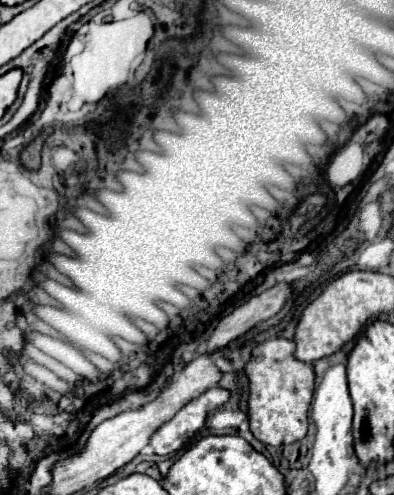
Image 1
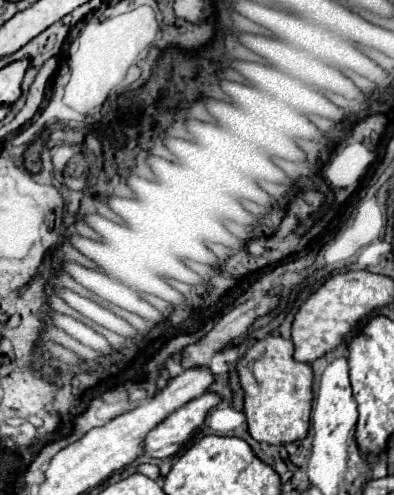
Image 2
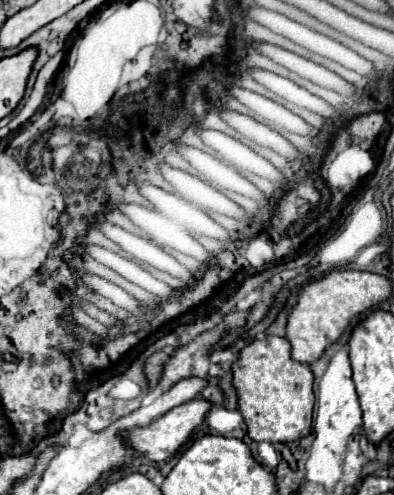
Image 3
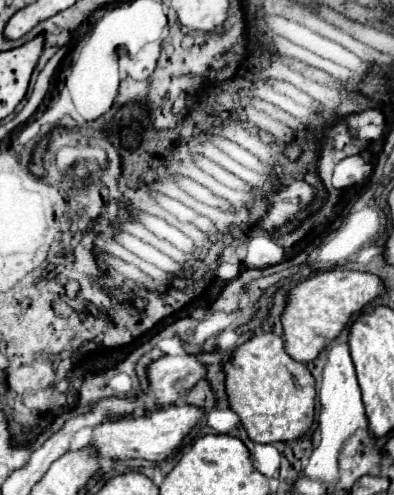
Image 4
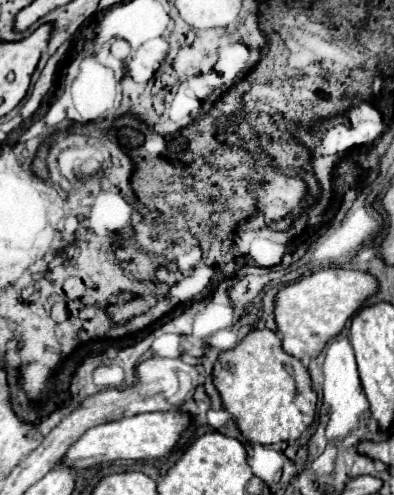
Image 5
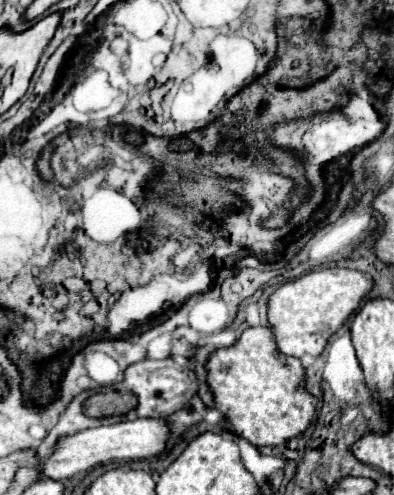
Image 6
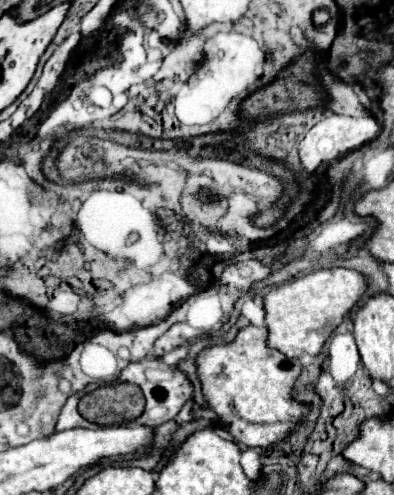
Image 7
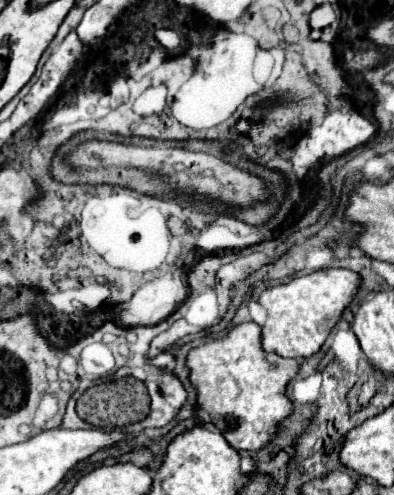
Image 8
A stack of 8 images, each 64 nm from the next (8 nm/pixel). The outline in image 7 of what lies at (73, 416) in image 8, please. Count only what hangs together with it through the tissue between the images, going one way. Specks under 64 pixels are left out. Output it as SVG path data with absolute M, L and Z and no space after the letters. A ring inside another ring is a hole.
M84 390L84 392L76 392L74 396L68 398L68 402L64 404L64 408L62 408L60 416L58 416L58 422L56 422L56 428L54 428L56 432L70 430L70 428L92 428L92 426L96 426L96 424L84 420L84 418L78 414L78 400L80 400L84 394L86 394L86 390Z

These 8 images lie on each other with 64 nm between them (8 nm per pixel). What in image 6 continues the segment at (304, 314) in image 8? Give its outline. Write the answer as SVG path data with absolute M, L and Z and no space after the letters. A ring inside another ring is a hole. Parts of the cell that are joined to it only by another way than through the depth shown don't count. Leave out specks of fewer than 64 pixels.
M338 266L314 270L282 284L268 302L268 320L280 352L296 358L302 358L304 354L312 354L314 358L320 356L328 338L346 324L348 316L360 306L372 286L374 282L366 274Z

